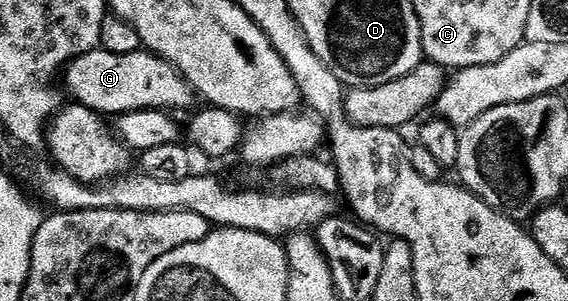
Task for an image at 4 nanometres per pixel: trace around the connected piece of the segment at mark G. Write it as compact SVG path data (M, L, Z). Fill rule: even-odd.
M97 47L70 61L65 69L66 76L66 95L74 103L83 104L107 118L118 118L142 108L175 110L171 108L196 107L197 93L187 79L180 76L172 64L146 50L133 54L113 54Z

